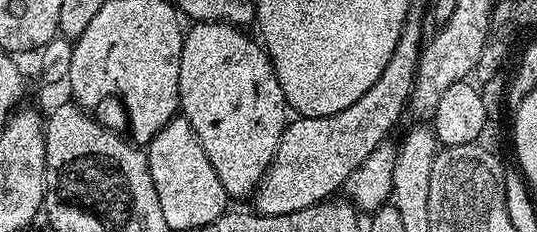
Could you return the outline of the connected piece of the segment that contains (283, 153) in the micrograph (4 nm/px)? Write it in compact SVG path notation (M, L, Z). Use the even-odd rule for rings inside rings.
M411 16L400 32L392 60L388 60L384 72L380 72L380 80L376 80L356 104L323 118L295 117L282 133L276 156L252 195L253 209L260 214L280 216L300 212L300 208L314 206L337 195L345 187L348 176L389 139L386 137L390 129L401 120L402 113L407 113L423 49L422 22L417 16Z

